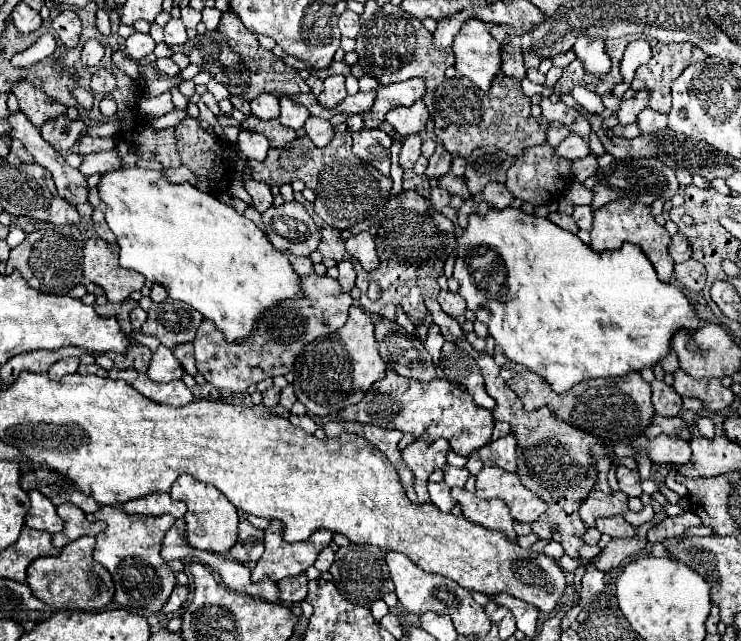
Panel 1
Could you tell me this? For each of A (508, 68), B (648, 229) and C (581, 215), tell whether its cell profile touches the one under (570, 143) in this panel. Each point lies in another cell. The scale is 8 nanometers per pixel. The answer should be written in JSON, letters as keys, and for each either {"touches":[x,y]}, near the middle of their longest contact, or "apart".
{"A":"apart","B":"apart","C":"apart"}

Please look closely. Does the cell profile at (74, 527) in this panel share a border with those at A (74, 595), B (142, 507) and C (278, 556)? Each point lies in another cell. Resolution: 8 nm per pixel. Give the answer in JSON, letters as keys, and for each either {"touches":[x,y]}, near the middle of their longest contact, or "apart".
{"A":{"touches":[74,539]},"B":"apart","C":"apart"}

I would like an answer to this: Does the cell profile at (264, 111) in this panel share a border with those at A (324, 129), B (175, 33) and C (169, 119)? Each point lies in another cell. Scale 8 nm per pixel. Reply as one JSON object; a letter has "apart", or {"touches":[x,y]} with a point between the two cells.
{"A":"apart","B":"apart","C":"apart"}

